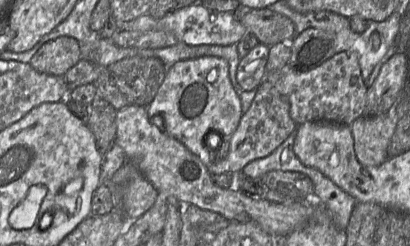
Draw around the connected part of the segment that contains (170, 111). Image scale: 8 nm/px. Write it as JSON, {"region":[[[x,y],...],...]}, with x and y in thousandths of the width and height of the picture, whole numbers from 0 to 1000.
{"region":[[[527,228],[451,240],[422,260],[407,285],[378,398],[356,439],[366,480],[393,467],[400,533],[446,581],[505,675],[524,659],[515,650],[507,573],[520,585],[541,557],[561,557],[576,533],[593,467],[585,390],[561,325],[556,248]]]}

